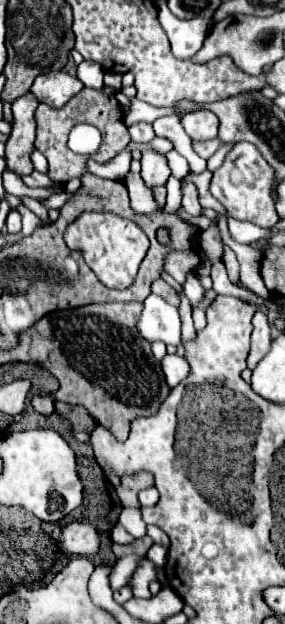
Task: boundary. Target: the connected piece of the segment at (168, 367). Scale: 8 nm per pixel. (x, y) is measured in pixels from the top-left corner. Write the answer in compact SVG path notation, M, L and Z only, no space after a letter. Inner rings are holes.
M165 355L161 365L163 365L163 373L167 377L167 383L171 387L179 385L189 375L189 363L179 355Z

